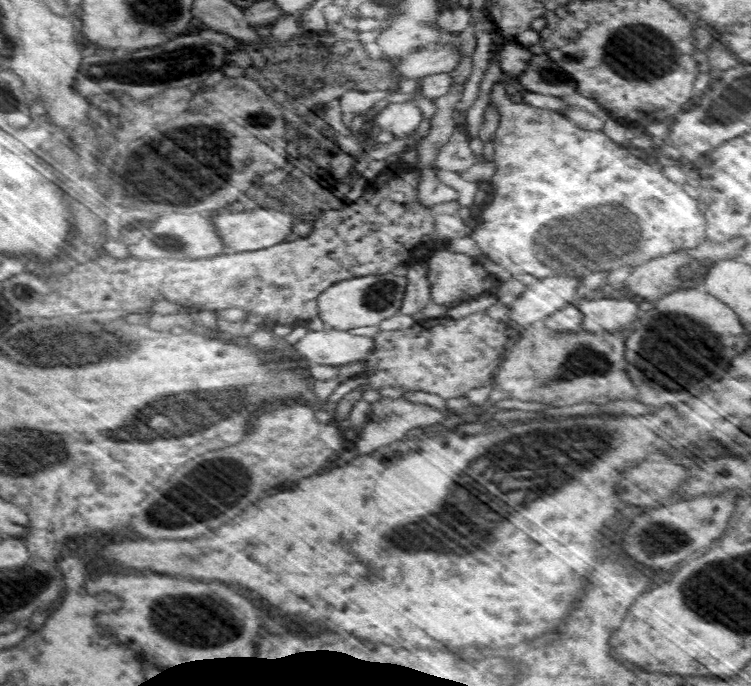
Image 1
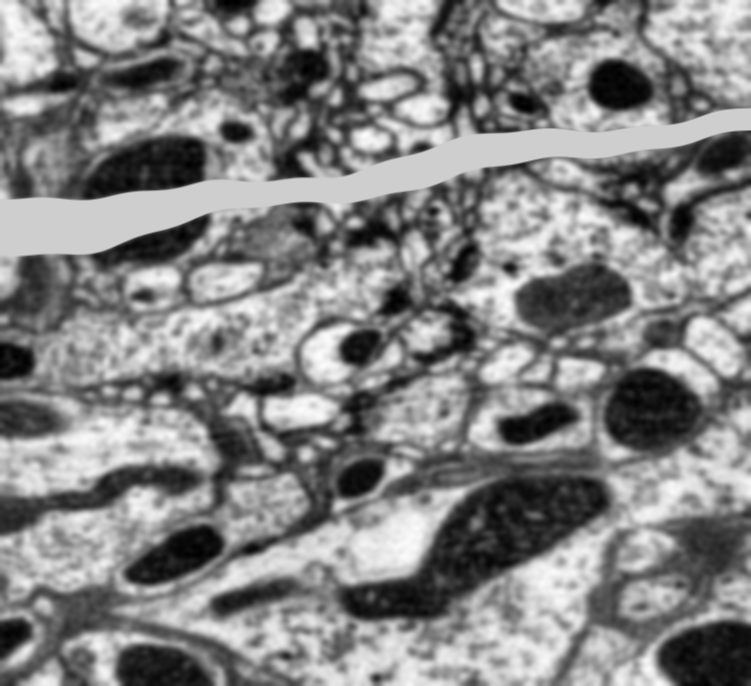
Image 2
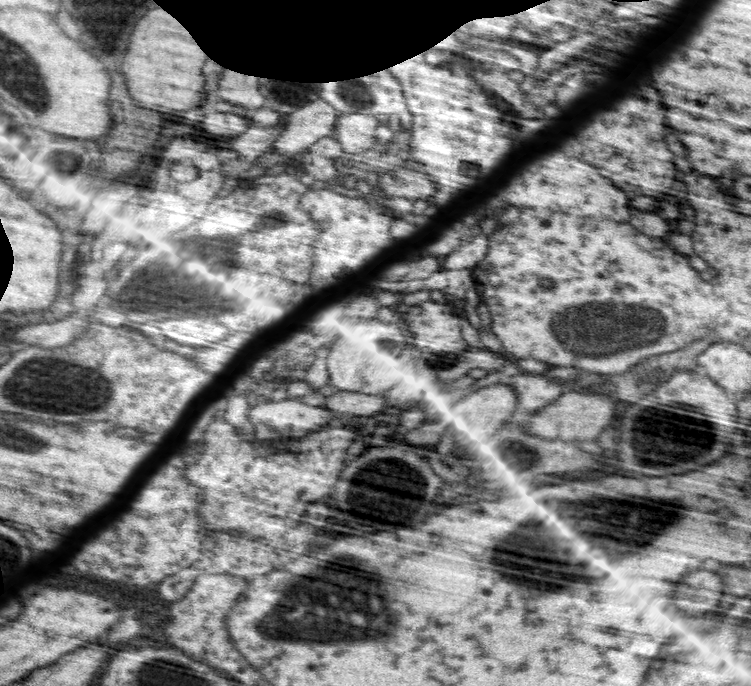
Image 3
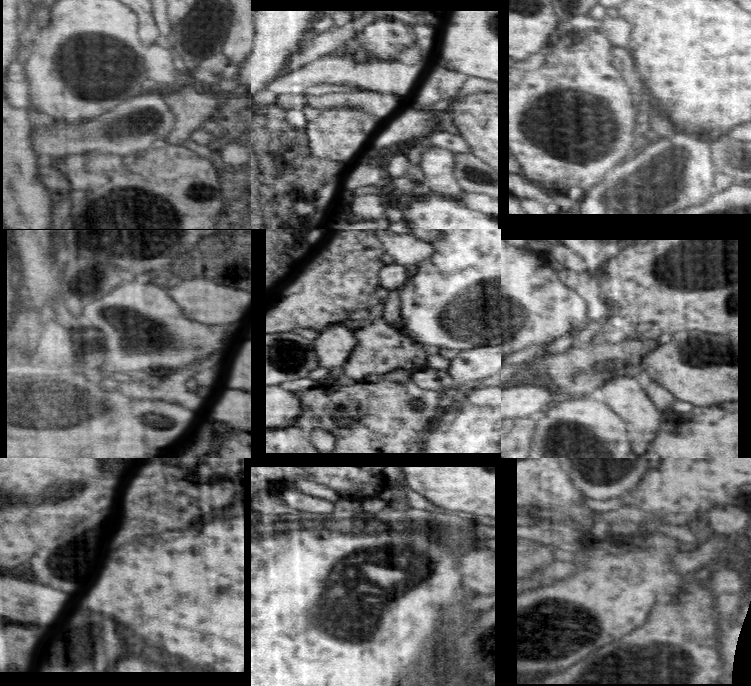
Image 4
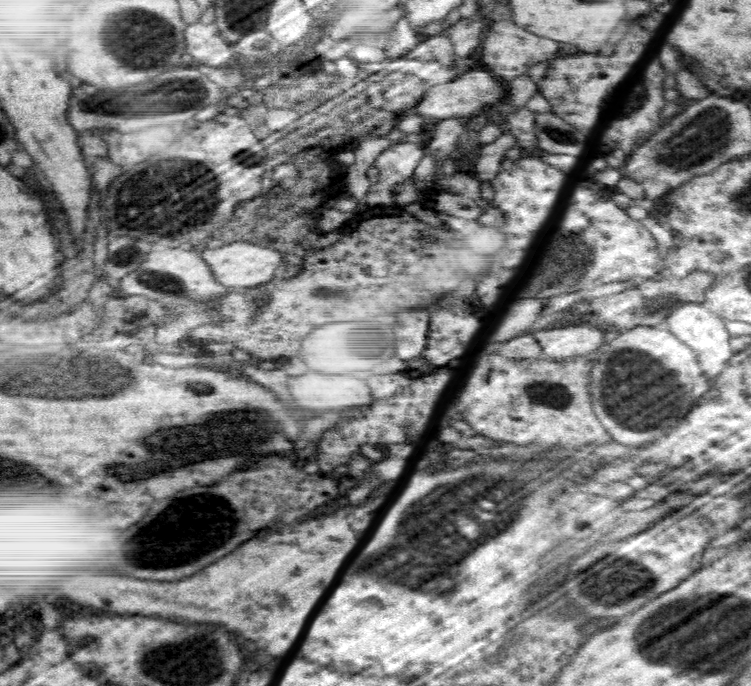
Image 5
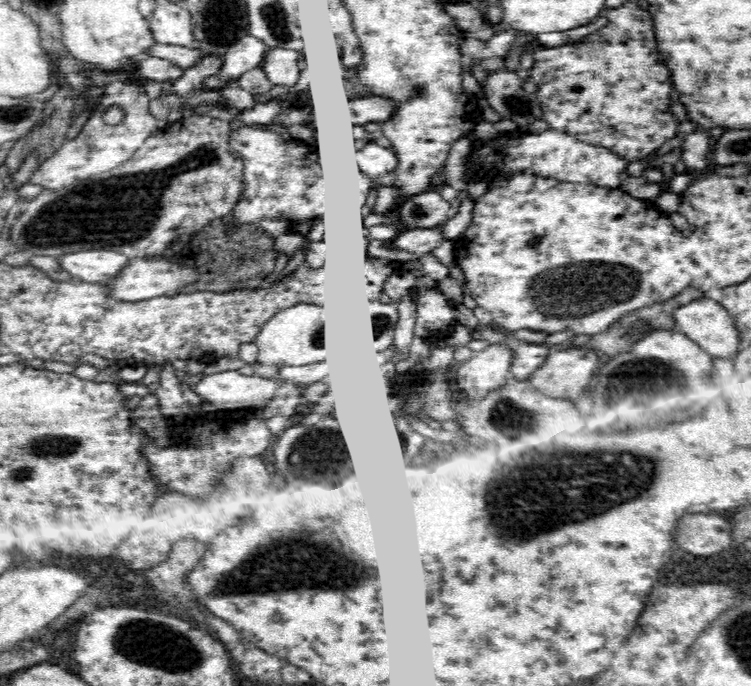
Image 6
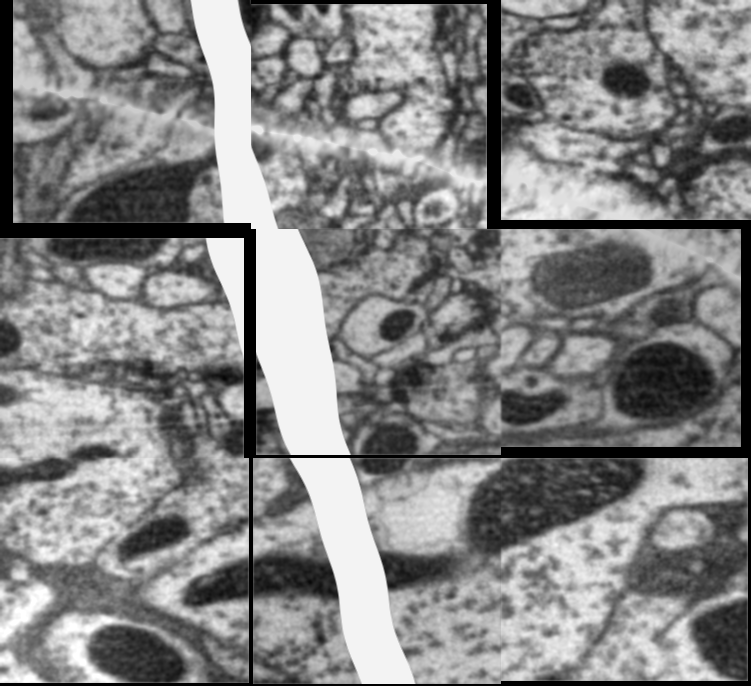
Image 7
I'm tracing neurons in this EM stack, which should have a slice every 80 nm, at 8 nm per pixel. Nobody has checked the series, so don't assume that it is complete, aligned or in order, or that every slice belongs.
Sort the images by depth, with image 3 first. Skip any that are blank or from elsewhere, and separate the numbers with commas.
3, 6, 7, 2, 1, 5, 4

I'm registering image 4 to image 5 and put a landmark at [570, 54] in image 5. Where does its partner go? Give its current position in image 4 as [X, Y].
[482, 89]

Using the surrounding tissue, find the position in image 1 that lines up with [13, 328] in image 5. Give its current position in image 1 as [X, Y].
[33, 298]

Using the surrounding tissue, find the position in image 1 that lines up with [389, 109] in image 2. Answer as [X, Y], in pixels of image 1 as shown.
[411, 89]

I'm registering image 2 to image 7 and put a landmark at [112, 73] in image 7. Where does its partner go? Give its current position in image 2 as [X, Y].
[125, 53]

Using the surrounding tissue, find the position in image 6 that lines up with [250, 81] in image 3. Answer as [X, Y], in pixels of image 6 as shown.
[184, 25]

